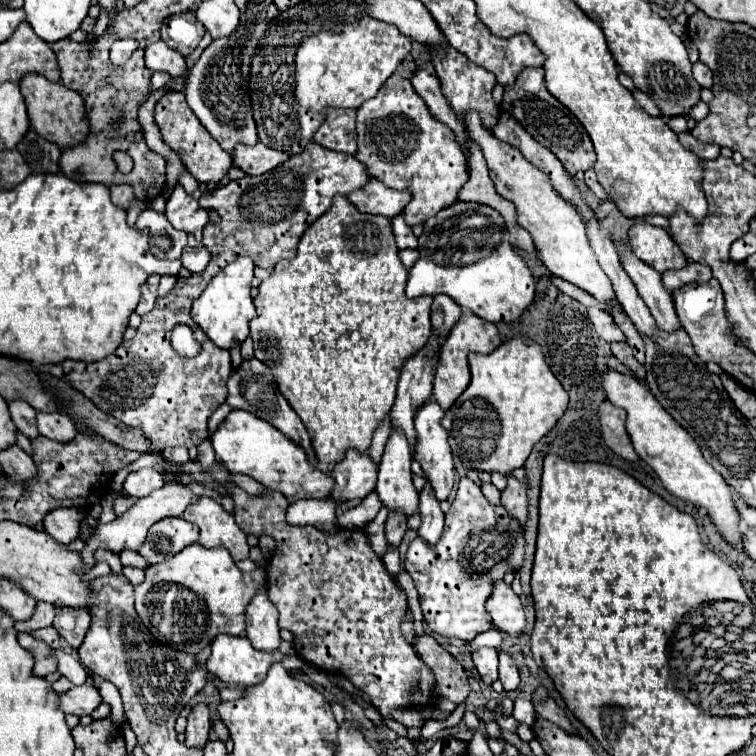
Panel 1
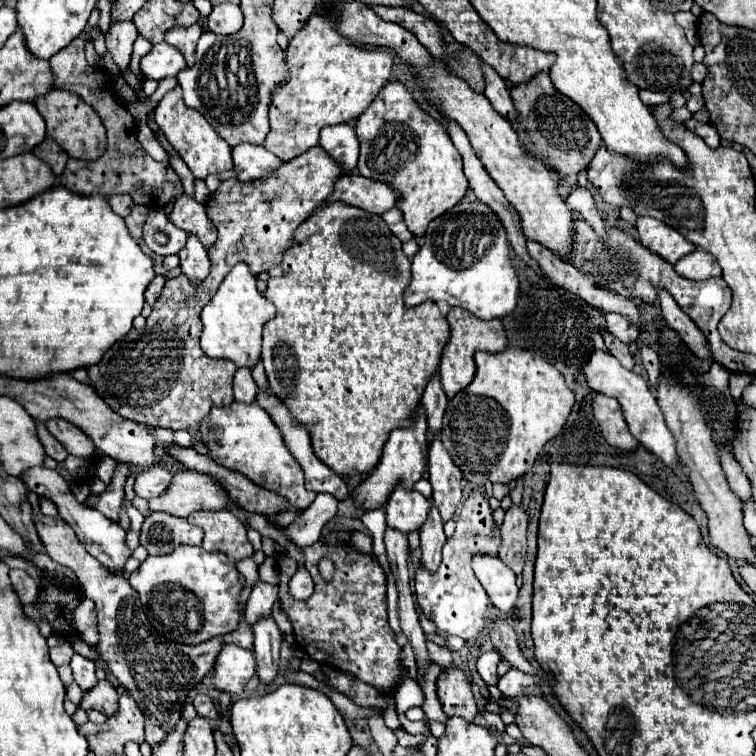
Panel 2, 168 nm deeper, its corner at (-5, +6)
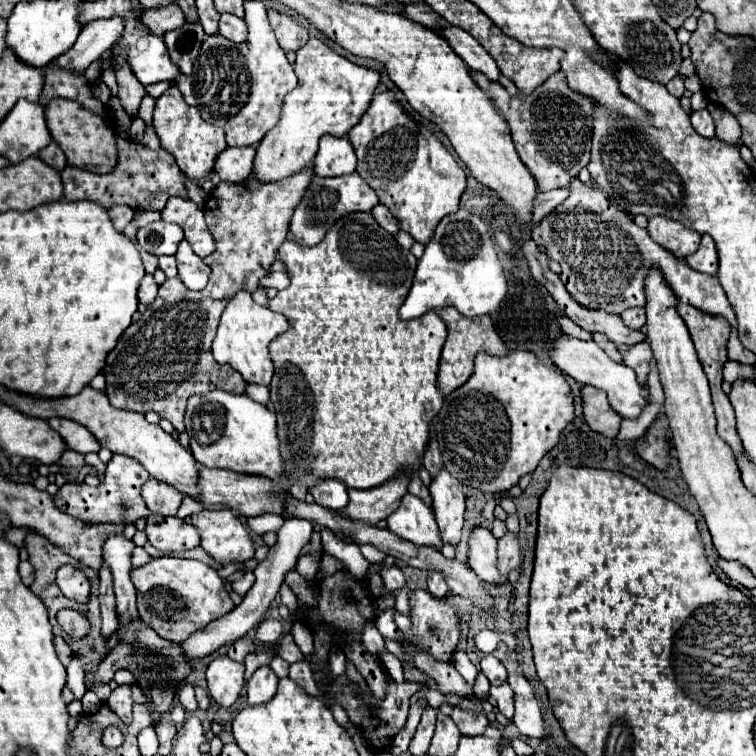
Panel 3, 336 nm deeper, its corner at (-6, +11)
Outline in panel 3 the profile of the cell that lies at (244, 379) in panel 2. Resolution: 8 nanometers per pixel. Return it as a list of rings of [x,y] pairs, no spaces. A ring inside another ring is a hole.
[[[248,385],[248,387],[246,387],[246,395],[250,395],[254,401],[258,401],[258,403],[262,403],[262,405],[268,405],[268,403],[270,403],[268,387],[262,387],[262,385]]]

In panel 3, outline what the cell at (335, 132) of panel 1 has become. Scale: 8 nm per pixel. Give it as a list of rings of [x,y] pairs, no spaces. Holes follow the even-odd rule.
[[[324,135],[314,159],[314,173],[320,177],[340,177],[356,169],[356,153],[346,137]]]

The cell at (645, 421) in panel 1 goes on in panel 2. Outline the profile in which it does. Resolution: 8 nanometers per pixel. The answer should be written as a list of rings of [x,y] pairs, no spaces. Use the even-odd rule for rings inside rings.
[[[595,350],[585,366],[585,378],[589,382],[589,386],[595,390],[595,392],[601,392],[605,396],[613,396],[619,400],[621,408],[623,408],[623,416],[627,420],[627,426],[631,430],[631,434],[649,450],[653,452],[667,468],[675,470],[679,466],[679,456],[675,452],[675,440],[669,432],[669,428],[665,426],[665,420],[663,420],[663,414],[661,414],[661,408],[657,404],[657,398],[653,396],[653,392],[649,390],[647,382],[643,380],[643,376],[635,374],[633,370],[627,370],[619,364],[619,360],[607,352],[599,352]]]

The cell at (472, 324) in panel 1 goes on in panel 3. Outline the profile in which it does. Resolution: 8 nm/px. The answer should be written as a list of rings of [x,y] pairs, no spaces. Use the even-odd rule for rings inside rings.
[[[444,307],[438,311],[440,319],[446,323],[448,327],[448,339],[442,347],[442,355],[440,355],[440,371],[438,371],[438,387],[444,395],[456,391],[460,385],[464,385],[470,375],[472,375],[472,365],[474,365],[474,357],[476,353],[484,351],[488,355],[496,355],[496,357],[504,357],[508,353],[504,341],[498,337],[492,321],[488,315],[482,317],[464,317],[460,315],[456,309],[452,307]]]

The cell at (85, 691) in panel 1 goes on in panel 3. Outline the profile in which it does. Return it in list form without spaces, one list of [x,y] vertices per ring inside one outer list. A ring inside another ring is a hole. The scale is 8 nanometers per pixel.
[[[120,685],[112,691],[110,699],[106,701],[106,705],[124,721],[124,723],[130,723],[132,721],[132,705],[134,705],[134,699],[132,699],[132,691],[130,691],[130,685]]]

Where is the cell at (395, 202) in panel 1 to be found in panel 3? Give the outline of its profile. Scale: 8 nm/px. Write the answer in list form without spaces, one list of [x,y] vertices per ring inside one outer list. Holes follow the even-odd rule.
[[[356,171],[350,175],[344,175],[344,177],[326,177],[326,179],[314,177],[310,181],[302,201],[294,209],[292,221],[288,225],[288,233],[290,233],[288,237],[304,247],[318,245],[324,239],[324,233],[328,233],[328,229],[340,217],[344,217],[348,213],[356,213],[356,211],[370,211],[376,203],[378,203],[378,197],[376,197],[374,189],[368,187],[368,183],[364,183]]]

